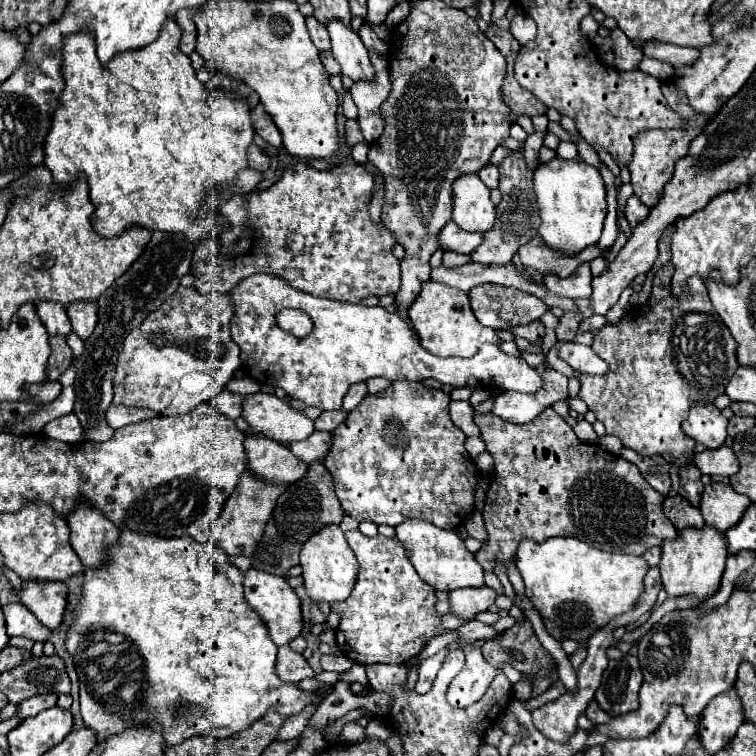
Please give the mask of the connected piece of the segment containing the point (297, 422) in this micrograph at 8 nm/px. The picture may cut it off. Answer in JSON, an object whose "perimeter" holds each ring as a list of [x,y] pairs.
{"perimeter":[[[262,391],[244,397],[244,401],[242,401],[242,417],[246,419],[246,423],[250,425],[250,431],[254,435],[268,437],[268,439],[274,439],[278,443],[302,441],[308,435],[312,435],[312,431],[314,431],[314,421],[312,419],[308,419],[300,411],[292,409],[286,401],[278,399],[276,395],[268,395],[268,393],[262,393]]]}

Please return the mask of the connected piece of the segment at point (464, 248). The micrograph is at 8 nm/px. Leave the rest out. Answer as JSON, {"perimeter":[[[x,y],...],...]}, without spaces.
{"perimeter":[[[448,221],[438,239],[442,249],[470,255],[482,243],[482,233],[466,233],[454,221]]]}

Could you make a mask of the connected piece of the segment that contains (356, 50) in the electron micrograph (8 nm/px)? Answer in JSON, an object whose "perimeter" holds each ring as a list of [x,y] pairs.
{"perimeter":[[[334,19],[328,23],[328,33],[332,39],[332,55],[342,67],[342,75],[352,81],[374,81],[374,67],[368,57],[368,49],[360,41],[358,33]]]}

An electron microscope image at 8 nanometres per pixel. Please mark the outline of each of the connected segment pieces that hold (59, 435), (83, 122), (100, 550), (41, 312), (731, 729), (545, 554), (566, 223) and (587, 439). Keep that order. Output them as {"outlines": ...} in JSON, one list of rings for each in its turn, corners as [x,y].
{"outlines":[[[[68,413],[64,417],[58,417],[50,423],[44,425],[42,433],[50,439],[56,441],[64,441],[64,443],[78,443],[82,441],[82,427],[78,417],[74,417],[74,413]]],[[[168,17],[162,31],[150,45],[146,45],[142,49],[118,53],[106,65],[102,65],[100,59],[96,57],[96,41],[90,31],[78,31],[78,33],[66,35],[64,45],[62,45],[62,77],[64,77],[64,89],[62,89],[62,95],[58,97],[60,105],[56,107],[56,111],[52,115],[52,127],[44,141],[44,165],[52,171],[54,181],[64,187],[70,185],[72,181],[76,181],[78,173],[86,175],[86,181],[90,187],[90,201],[94,205],[94,219],[92,219],[94,231],[104,237],[114,237],[132,225],[140,225],[150,231],[154,231],[154,229],[168,231],[168,233],[178,231],[178,233],[184,233],[186,239],[190,239],[194,245],[202,243],[208,237],[208,233],[212,231],[212,223],[208,221],[208,215],[202,211],[204,199],[210,195],[210,191],[216,183],[232,181],[240,169],[248,167],[246,149],[254,141],[254,129],[252,129],[250,107],[246,105],[246,99],[242,99],[236,91],[210,91],[196,77],[196,71],[192,69],[188,55],[184,55],[180,51],[180,27],[176,25],[174,17]]],[[[80,499],[74,511],[66,517],[72,531],[70,543],[86,567],[98,567],[106,561],[106,545],[118,541],[118,527],[88,499]]],[[[38,301],[36,303],[36,313],[44,327],[48,329],[50,335],[62,335],[66,337],[72,331],[70,319],[66,315],[66,307],[54,301]]],[[[732,687],[730,691],[714,697],[714,701],[710,701],[702,711],[700,743],[710,753],[724,749],[736,735],[736,729],[742,725],[742,721],[742,703],[738,701],[738,693]]],[[[552,537],[544,543],[522,539],[516,567],[524,579],[526,597],[542,617],[556,623],[566,639],[586,641],[620,613],[630,611],[644,591],[648,565],[642,557],[608,553],[574,537]]],[[[554,157],[548,163],[540,163],[534,171],[534,193],[538,197],[538,213],[542,225],[538,229],[546,245],[562,253],[578,253],[588,245],[598,243],[604,219],[606,219],[606,185],[600,171],[588,165],[584,159],[560,159]]],[[[580,421],[580,423],[576,423],[572,429],[574,429],[576,437],[578,437],[580,441],[584,441],[584,443],[596,443],[596,441],[598,441],[598,435],[594,433],[594,429],[592,429],[592,425],[590,425],[588,421]]]]}

